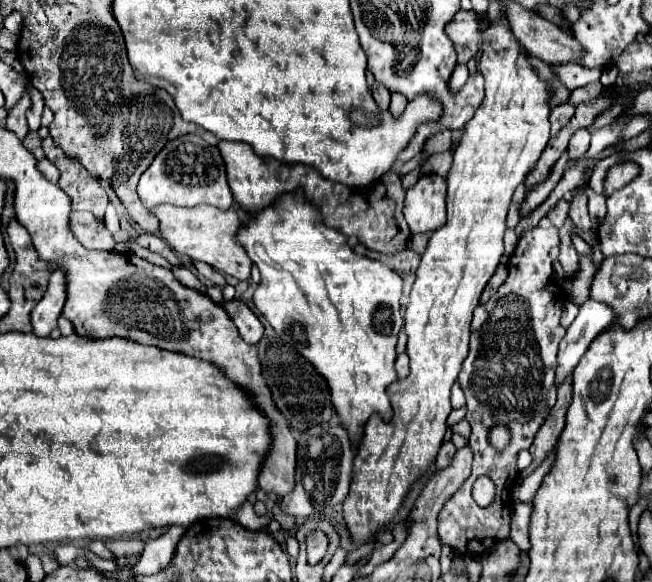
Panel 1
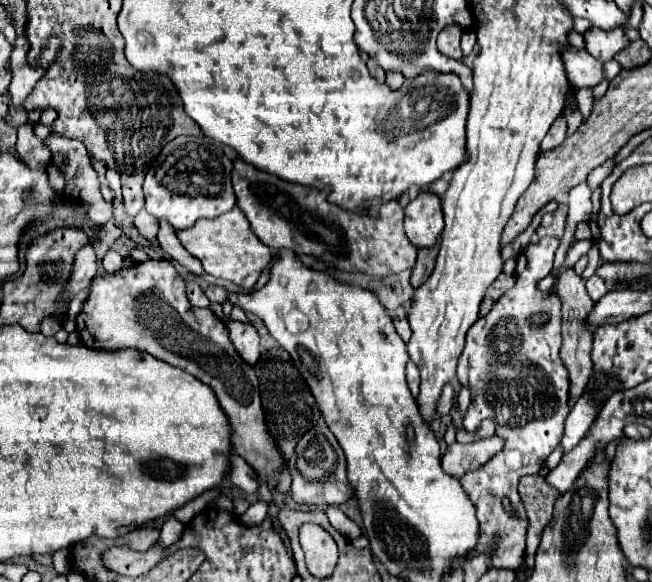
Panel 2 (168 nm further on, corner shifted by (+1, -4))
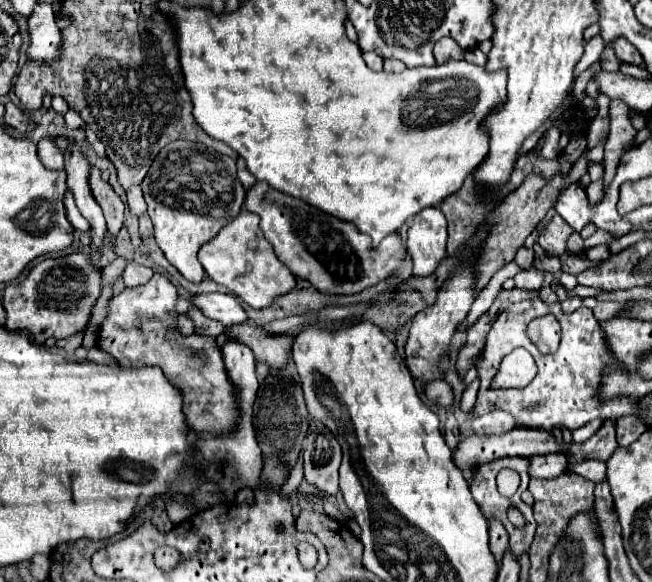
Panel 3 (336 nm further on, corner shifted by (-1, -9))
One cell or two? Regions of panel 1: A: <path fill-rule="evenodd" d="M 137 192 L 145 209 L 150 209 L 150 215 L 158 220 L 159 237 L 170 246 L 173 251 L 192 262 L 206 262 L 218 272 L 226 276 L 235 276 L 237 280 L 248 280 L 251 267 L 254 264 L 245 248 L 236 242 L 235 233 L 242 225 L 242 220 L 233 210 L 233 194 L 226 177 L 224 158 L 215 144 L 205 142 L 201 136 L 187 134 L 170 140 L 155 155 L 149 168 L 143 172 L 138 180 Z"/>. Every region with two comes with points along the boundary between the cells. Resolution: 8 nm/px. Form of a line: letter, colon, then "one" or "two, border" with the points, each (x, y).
A: two, border (231, 208), (221, 209), (206, 203), (193, 206), (161, 203), (156, 204), (150, 209)

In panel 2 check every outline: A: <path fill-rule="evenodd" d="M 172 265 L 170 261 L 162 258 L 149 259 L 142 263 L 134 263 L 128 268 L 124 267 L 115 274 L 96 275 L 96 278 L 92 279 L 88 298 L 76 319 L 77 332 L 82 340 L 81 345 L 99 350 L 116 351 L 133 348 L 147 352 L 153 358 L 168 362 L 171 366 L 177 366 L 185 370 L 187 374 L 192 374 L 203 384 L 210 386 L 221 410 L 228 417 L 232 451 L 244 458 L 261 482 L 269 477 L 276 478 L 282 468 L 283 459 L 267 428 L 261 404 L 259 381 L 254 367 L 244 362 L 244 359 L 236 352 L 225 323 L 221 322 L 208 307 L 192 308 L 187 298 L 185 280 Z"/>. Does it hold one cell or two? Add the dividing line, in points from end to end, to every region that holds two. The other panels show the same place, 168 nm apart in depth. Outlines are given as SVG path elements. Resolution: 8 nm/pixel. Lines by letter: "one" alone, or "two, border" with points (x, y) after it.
A: one

